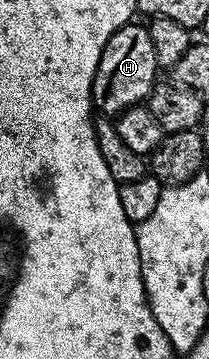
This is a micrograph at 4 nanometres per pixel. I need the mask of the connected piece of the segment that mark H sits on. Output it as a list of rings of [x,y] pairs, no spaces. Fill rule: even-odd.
[[[138,22],[121,26],[121,30],[117,30],[113,38],[109,38],[101,54],[101,62],[97,66],[97,74],[91,87],[94,107],[102,115],[115,118],[127,108],[142,105],[155,89],[155,72],[159,71],[159,63],[153,54],[153,38],[149,38],[147,27],[142,23],[139,25]]]

